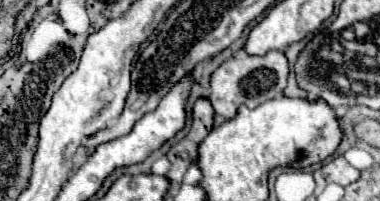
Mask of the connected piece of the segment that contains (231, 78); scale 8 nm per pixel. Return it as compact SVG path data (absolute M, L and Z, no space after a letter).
M272 50L264 56L250 56L250 54L234 56L214 70L214 74L210 78L212 94L208 96L208 100L212 102L216 114L234 118L242 104L246 104L248 108L256 108L258 104L262 104L266 100L278 98L286 88L288 74L290 74L290 66L288 66L288 58L282 50Z

